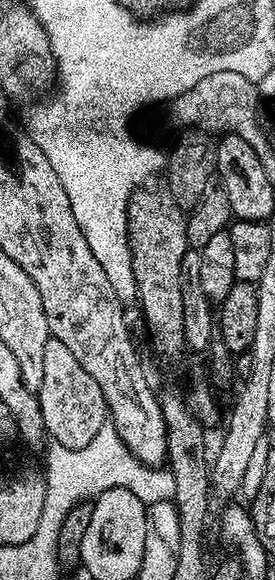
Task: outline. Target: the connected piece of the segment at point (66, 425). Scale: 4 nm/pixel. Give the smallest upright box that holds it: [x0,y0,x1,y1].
[38,338,109,450]

